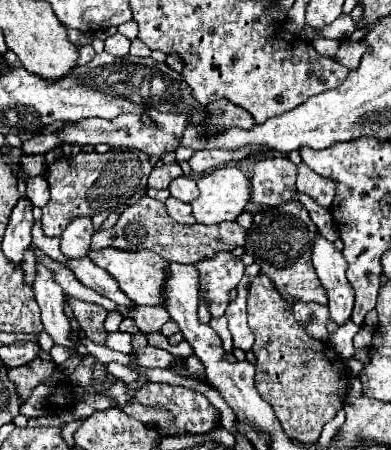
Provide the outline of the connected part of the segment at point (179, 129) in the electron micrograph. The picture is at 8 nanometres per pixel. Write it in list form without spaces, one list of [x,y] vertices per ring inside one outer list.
[[[155,108],[145,110],[151,118],[151,124],[145,124],[141,120],[141,114],[119,114],[117,118],[103,120],[103,118],[87,118],[79,120],[75,124],[69,124],[57,136],[63,140],[63,144],[77,144],[77,146],[95,146],[95,144],[107,144],[111,148],[125,148],[125,150],[139,150],[145,152],[149,158],[157,156],[163,158],[167,152],[175,152],[179,148],[179,140],[189,124],[189,114],[179,112],[159,112]]]

